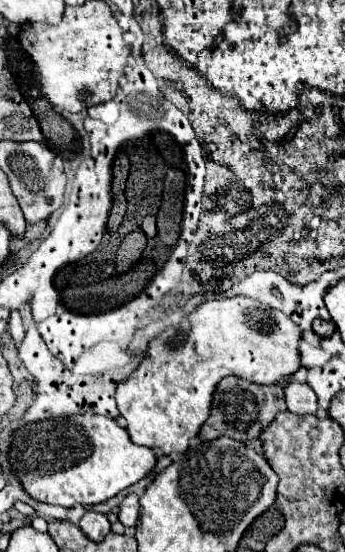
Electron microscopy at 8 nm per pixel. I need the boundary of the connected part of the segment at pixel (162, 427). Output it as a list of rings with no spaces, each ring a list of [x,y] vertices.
[[[228,298],[228,300],[208,300],[200,304],[190,316],[182,320],[176,328],[166,328],[158,338],[150,340],[148,356],[142,360],[136,372],[130,374],[116,390],[116,402],[122,418],[126,420],[128,434],[132,442],[148,448],[160,448],[164,454],[182,454],[188,450],[192,438],[198,436],[200,426],[206,422],[212,404],[212,392],[224,376],[240,376],[256,384],[274,384],[288,378],[300,368],[298,356],[300,328],[270,306],[252,302],[250,298]]]

